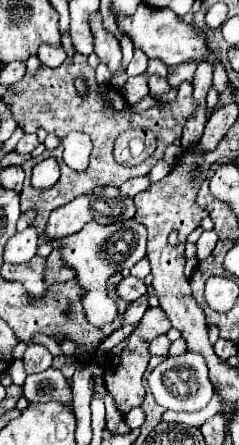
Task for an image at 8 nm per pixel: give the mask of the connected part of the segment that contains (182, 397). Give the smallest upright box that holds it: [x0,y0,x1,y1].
[149,352,213,412]

